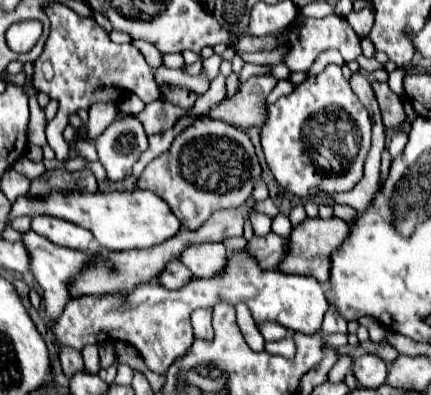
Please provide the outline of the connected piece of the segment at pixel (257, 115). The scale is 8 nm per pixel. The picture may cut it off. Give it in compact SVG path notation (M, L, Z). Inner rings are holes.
M251 77L247 79L233 97L227 97L221 105L209 111L211 117L219 117L235 125L257 125L265 121L265 97L277 85L275 77Z

